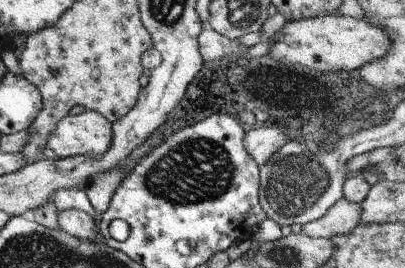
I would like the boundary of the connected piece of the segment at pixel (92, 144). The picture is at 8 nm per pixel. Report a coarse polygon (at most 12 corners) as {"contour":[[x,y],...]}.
{"contour":[[92,110],[65,115],[48,135],[57,157],[102,157],[112,124]]}

